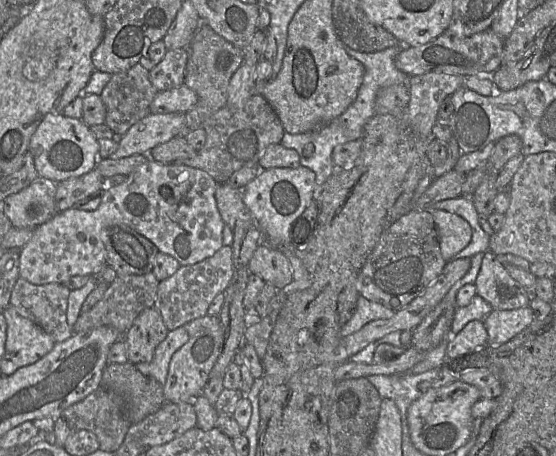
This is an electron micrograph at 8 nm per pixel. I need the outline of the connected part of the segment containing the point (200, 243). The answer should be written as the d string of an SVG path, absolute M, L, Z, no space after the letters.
M147 157L147 160L144 163L133 169L133 171L127 176L125 182L119 185L107 184L105 186L101 203L97 209L93 211L83 211L72 207L63 212L58 212L51 220L36 227L33 230L33 234L29 242L19 251L19 276L30 282L31 284L45 285L50 283L63 284L70 278L78 275L96 275L104 267L107 266L106 250L101 240L101 233L106 227L114 224L123 224L132 228L133 230L147 238L150 242L152 242L157 247L159 252L170 255L175 258L181 266L193 265L197 262L200 262L205 258L208 258L215 254L215 252L223 246L223 229L226 224L222 220L216 204L215 192L217 184L218 183L208 173L200 169L188 167L181 164L162 164Z

